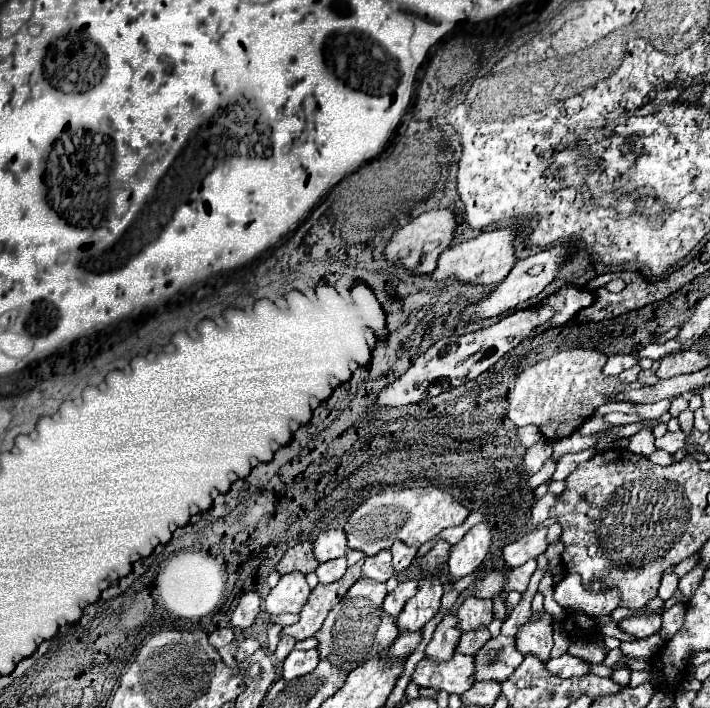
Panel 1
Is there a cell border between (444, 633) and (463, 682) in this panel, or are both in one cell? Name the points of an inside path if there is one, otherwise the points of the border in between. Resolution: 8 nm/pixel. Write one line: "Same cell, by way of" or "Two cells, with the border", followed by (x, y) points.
Two cells, with the border (426, 657), (430, 658), (431, 660), (445, 661), (451, 659), (456, 651)

